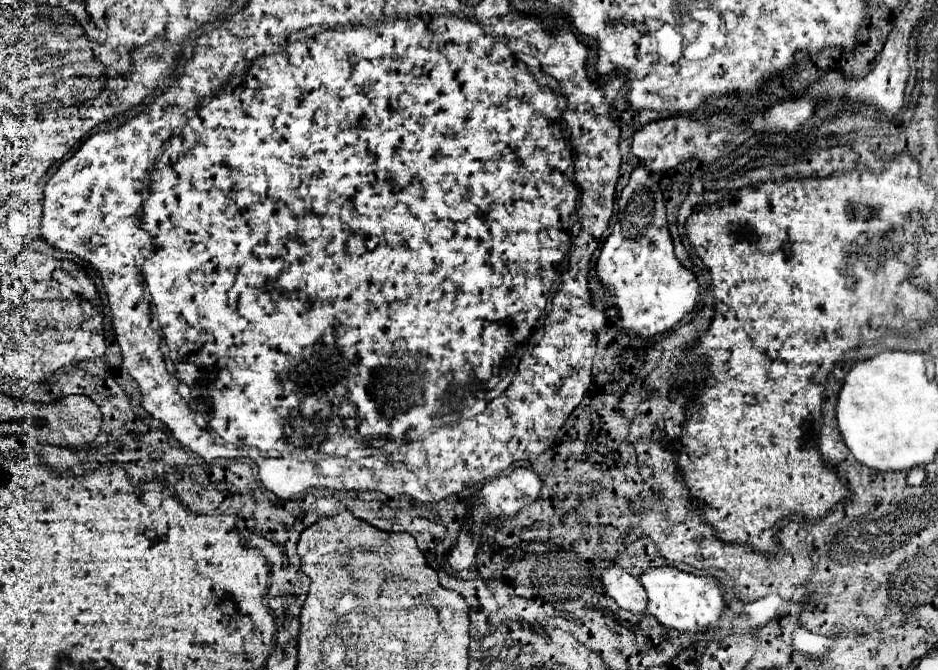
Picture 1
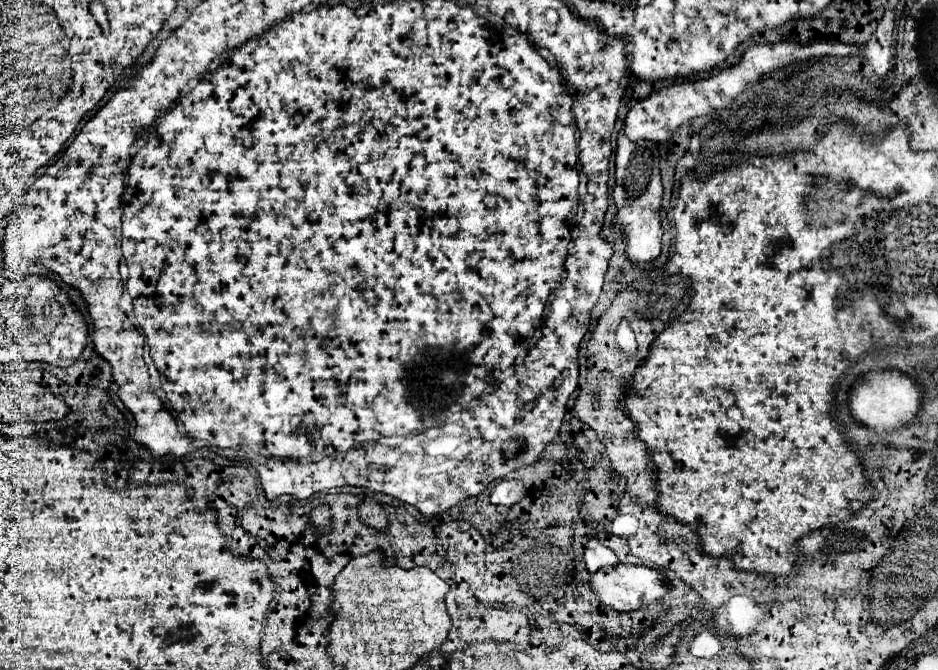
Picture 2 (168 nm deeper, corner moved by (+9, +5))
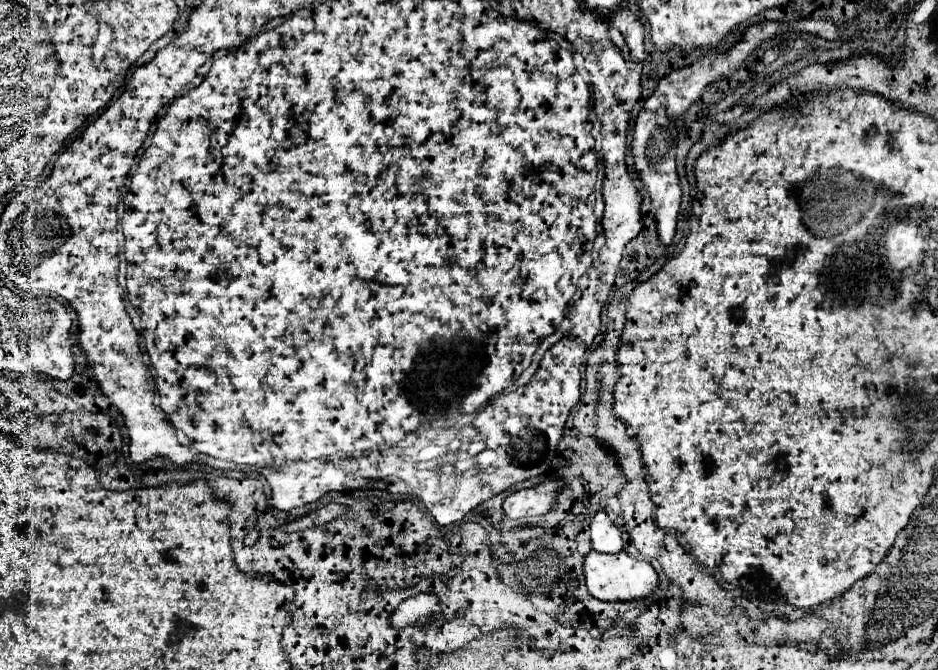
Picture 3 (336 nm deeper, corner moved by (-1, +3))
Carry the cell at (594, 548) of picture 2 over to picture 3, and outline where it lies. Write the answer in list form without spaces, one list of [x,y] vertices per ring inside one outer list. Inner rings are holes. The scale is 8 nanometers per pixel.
[[[598,510],[594,514],[590,522],[590,532],[592,532],[592,548],[598,552],[616,554],[618,550],[624,548],[622,532],[606,510]]]

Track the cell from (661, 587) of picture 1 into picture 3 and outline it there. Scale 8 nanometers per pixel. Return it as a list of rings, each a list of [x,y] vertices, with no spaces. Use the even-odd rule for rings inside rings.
[[[590,550],[584,558],[584,576],[588,584],[588,592],[604,602],[632,602],[640,600],[652,594],[652,590],[658,586],[658,576],[650,562],[636,560],[628,556],[624,550],[616,554],[602,554],[596,550]]]

